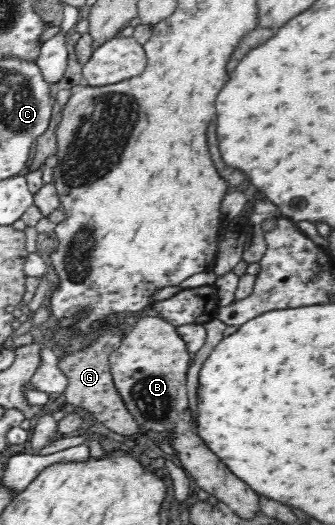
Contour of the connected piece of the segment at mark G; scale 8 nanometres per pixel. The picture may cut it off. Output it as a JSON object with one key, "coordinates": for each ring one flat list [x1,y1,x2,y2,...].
{"coordinates":[[113,316,108,321,108,326,111,329,104,329,105,335,101,335,101,337,97,337,91,343,85,345,85,347,90,348,79,349,79,351,75,351,71,355,63,356,59,359,58,366,64,375,68,377,68,384,64,391,67,403,83,407,99,423,103,423,106,429,111,430,112,433,117,433,121,439,128,439,139,431,139,425,131,412,125,407,121,394,117,392,117,388,114,386,109,361,111,352,117,349,122,341,123,331,119,333,121,320,119,316]]}

